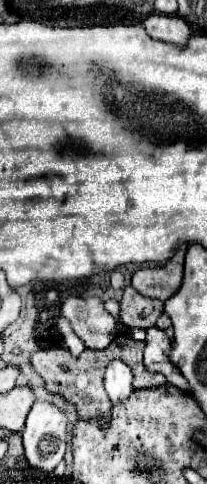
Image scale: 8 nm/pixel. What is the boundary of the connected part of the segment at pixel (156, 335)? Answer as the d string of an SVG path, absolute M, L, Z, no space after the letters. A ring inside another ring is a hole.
M157 326L147 328L147 340L145 340L145 368L149 372L159 372L167 378L169 384L177 386L183 392L191 392L185 376L171 364L171 340L169 336L159 330Z

